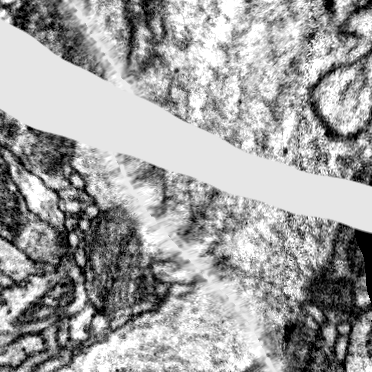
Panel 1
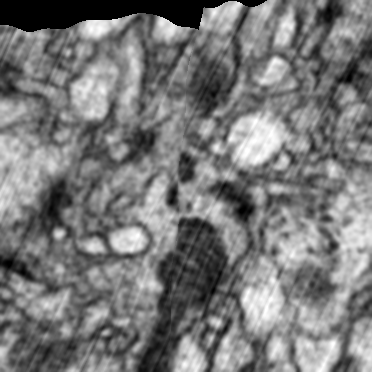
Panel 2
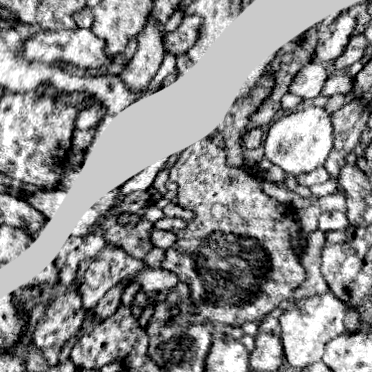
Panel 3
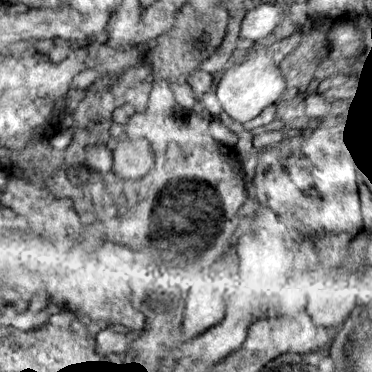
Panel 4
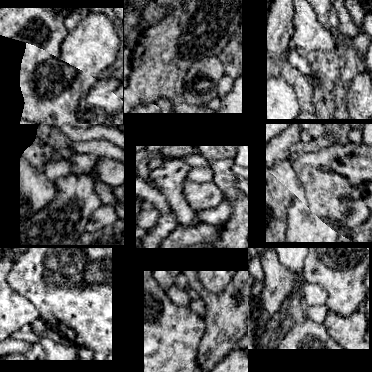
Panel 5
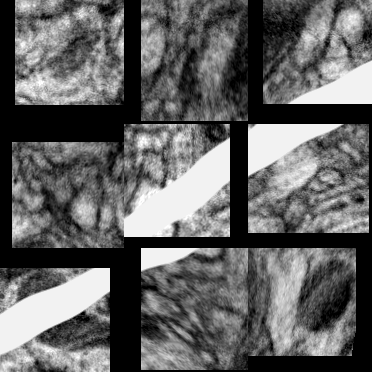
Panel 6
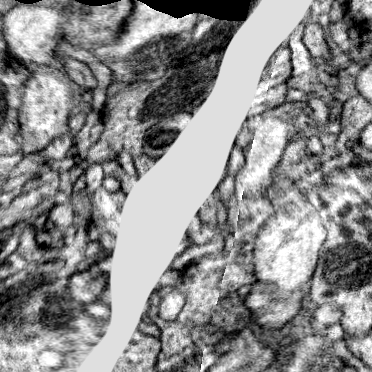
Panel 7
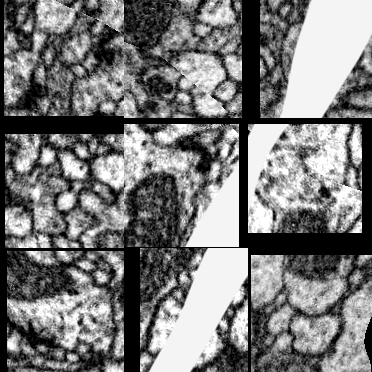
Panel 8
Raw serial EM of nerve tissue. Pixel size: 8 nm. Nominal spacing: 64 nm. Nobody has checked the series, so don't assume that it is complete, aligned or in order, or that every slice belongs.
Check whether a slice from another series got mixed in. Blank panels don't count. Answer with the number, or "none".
1

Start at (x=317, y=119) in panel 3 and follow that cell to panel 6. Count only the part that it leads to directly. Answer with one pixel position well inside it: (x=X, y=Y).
(x=295, y=165)

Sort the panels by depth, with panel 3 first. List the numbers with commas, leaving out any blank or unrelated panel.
3, 4, 2, 8, 6, 5, 7

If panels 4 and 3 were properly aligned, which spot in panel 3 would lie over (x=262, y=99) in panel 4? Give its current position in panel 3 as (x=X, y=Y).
(x=312, y=154)

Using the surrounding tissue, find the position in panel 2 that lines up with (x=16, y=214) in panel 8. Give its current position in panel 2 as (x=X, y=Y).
(x=44, y=293)

